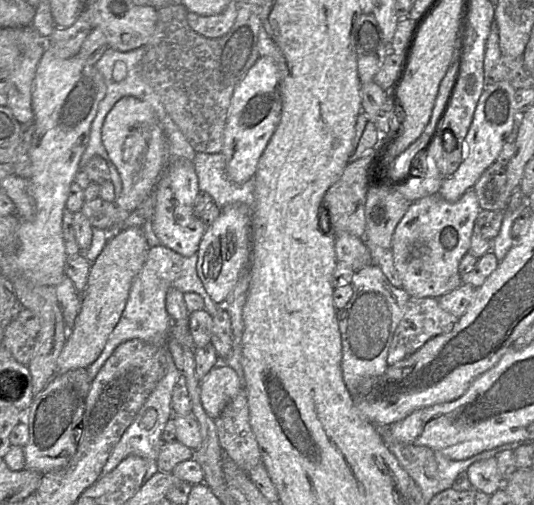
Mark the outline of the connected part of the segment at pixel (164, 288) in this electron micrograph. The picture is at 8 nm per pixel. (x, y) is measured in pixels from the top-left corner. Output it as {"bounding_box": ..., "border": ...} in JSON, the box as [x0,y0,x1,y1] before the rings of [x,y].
{"bounding_box":[87,244,222,381],"border":[[[160,244],[149,249],[143,267],[132,282],[125,308],[118,323],[109,335],[99,357],[87,368],[92,381],[120,344],[133,339],[152,344],[165,343],[171,327],[171,318],[165,307],[166,294],[170,288],[178,289],[183,294],[187,292],[198,294],[204,301],[204,310],[211,317],[222,309],[221,305],[212,301],[204,289],[196,272],[196,263],[197,253],[190,257],[183,257]]]}

